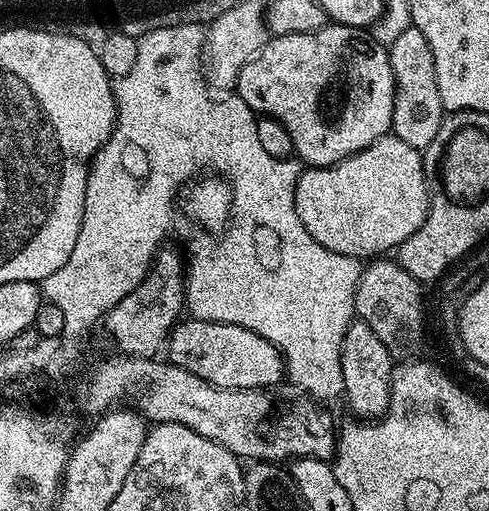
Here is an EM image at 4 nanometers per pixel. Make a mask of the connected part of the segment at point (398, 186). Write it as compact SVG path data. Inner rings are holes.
M385 135L370 147L342 159L337 165L308 167L296 178L296 210L302 227L330 251L361 259L376 259L387 249L395 250L422 223L428 214L428 179L424 176L421 150L402 143L402 139Z

